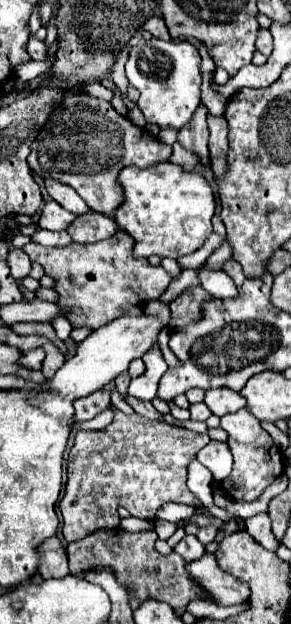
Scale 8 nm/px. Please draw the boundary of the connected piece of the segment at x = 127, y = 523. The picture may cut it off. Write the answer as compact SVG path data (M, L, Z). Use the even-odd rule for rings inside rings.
M129 516L129 518L121 518L121 528L127 532L141 532L141 530L153 528L153 522L151 520L137 520L137 518Z

